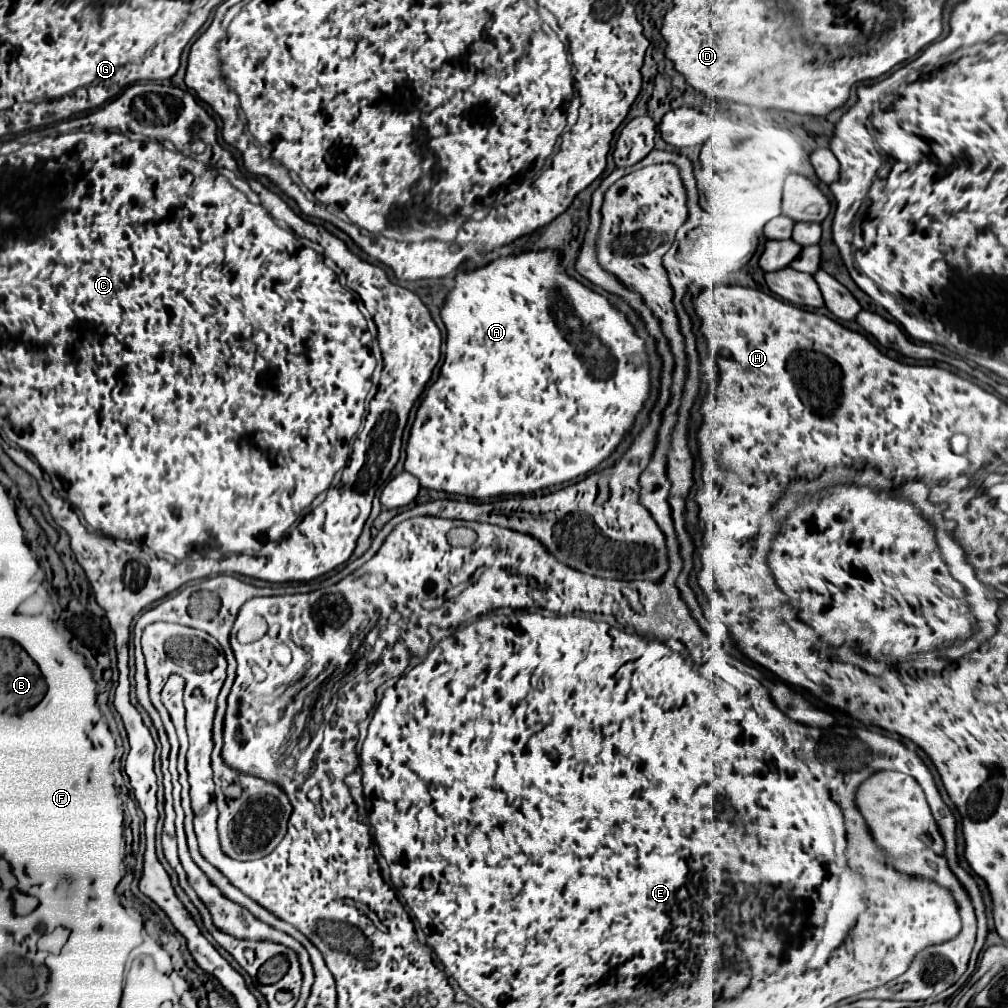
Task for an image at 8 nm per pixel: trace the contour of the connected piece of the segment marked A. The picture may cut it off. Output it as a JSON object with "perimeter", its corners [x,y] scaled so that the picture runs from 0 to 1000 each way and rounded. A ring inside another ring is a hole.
{"perimeter":[[[539,246],[517,252],[505,252],[491,256],[483,264],[455,270],[451,274],[451,284],[445,288],[439,300],[438,317],[443,325],[439,369],[436,367],[434,379],[424,385],[424,393],[420,393],[418,397],[414,415],[408,425],[408,435],[404,440],[404,458],[402,458],[402,466],[408,468],[418,478],[420,484],[479,496],[479,494],[491,494],[495,490],[527,490],[543,482],[570,476],[572,472],[582,472],[614,444],[620,431],[630,421],[630,413],[638,407],[640,399],[646,393],[646,363],[644,363],[644,375],[642,371],[638,371],[640,367],[636,365],[636,361],[644,361],[640,337],[632,331],[630,323],[622,317],[622,313],[618,313],[618,310],[610,306],[598,292],[582,286],[580,282],[576,282],[574,278],[570,278],[561,270],[559,252],[553,248]],[[612,359],[618,359],[620,371],[612,371]]]}

